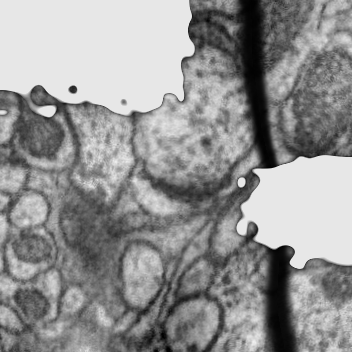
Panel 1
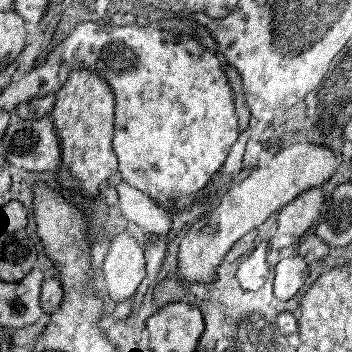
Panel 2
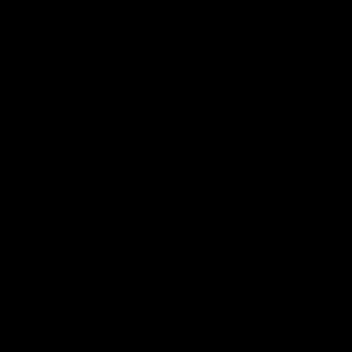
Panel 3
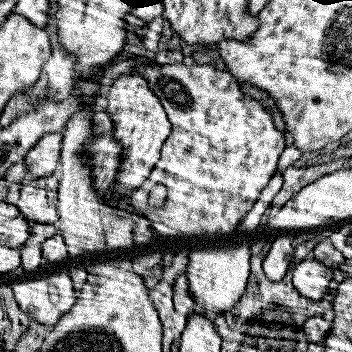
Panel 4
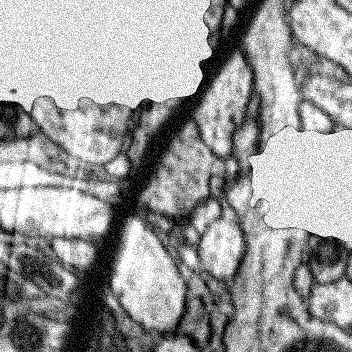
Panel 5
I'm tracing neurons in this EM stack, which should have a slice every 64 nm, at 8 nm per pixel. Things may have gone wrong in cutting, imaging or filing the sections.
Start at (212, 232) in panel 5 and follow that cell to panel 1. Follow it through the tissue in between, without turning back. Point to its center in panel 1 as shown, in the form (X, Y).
(142, 266)

